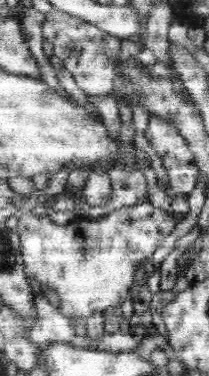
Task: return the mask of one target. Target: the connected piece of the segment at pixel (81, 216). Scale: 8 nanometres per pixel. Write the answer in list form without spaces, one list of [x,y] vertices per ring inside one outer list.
[[[78,192],[76,199],[74,208],[70,212],[74,214],[74,219],[64,226],[55,224],[58,220],[51,222],[47,216],[21,212],[16,227],[16,232],[20,236],[24,273],[28,280],[34,278],[42,285],[34,294],[43,296],[48,294],[46,290],[54,290],[59,302],[57,309],[62,316],[68,318],[72,326],[78,318],[87,320],[94,312],[104,313],[108,308],[121,308],[121,305],[126,302],[130,288],[136,282],[136,272],[141,269],[143,261],[153,258],[156,248],[162,240],[168,240],[178,220],[169,212],[155,208],[149,202],[134,204],[132,207],[110,212],[103,217],[88,218],[90,216],[88,210],[92,208],[83,202],[81,193]]]

